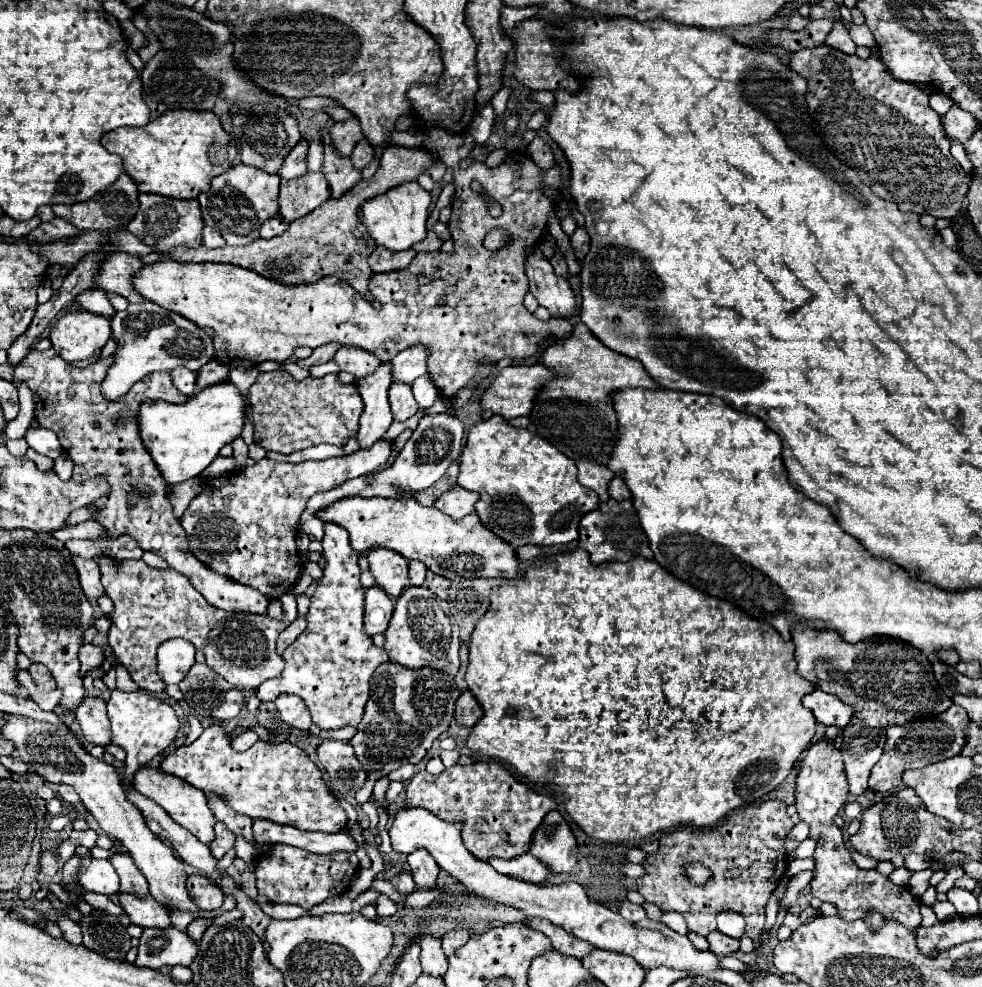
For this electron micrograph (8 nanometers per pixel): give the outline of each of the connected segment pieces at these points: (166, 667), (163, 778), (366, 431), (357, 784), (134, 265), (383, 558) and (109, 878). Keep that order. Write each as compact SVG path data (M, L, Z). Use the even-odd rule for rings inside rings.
M171 638L157 650L159 674L165 684L179 684L195 664L195 648L187 640Z
M141 768L135 772L133 776L133 786L137 788L137 792L141 792L143 796L149 796L149 800L153 800L155 804L161 804L161 808L165 808L165 812L169 812L169 816L181 824L183 828L187 828L191 834L195 834L201 842L209 844L215 838L213 826L215 826L215 816L207 806L207 798L199 788L193 788L189 782L161 772L161 768Z
M381 362L373 374L365 380L357 382L359 394L365 402L365 410L361 414L361 426L357 432L361 448L369 448L387 432L393 422L387 390L393 384L393 372L389 372L389 362Z
M323 740L317 746L317 758L325 768L329 788L339 792L341 796L351 790L359 790L365 782L365 772L355 758L353 746L341 740Z
M115 252L105 266L99 270L97 274L97 286L101 290L107 292L115 292L123 298L127 298L131 304L141 304L145 302L143 296L139 296L133 288L131 288L131 278L133 274L141 268L143 264L139 262L139 258L129 256L127 252Z
M375 548L367 554L367 560L371 564L371 574L377 580L377 586L381 586L389 596L401 596L405 588L409 588L409 576L407 576L407 560L391 550Z
M77 848L75 854L81 858L79 866L79 884L97 894L117 894L119 892L119 880L117 872L109 864L109 860L95 860L87 848Z

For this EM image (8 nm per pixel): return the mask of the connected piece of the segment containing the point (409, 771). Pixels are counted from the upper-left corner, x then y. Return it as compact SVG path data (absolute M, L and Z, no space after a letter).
M407 764L407 766L401 766L399 770L391 772L389 774L389 780L399 780L399 782L407 782L411 776L415 774L415 766L413 764Z

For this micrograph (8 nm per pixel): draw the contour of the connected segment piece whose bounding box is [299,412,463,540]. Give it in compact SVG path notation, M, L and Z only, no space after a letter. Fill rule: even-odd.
M429 414L425 416L419 426L413 430L413 436L407 440L407 444L403 446L401 454L397 456L395 464L389 466L387 470L379 472L379 474L365 474L359 478L353 478L337 488L331 488L329 492L317 492L317 496L313 496L307 502L307 508L299 520L301 530L309 536L313 536L315 540L323 540L323 522L315 516L317 510L347 498L347 496L383 496L383 498L393 498L393 496L405 496L407 492L421 492L425 488L429 488L431 484L435 484L449 468L449 464L453 460L459 460L461 456L461 440L463 440L463 422L453 416L453 414Z

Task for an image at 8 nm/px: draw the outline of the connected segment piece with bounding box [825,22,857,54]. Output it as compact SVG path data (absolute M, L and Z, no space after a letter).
M835 22L835 26L833 26L833 30L829 32L825 44L827 44L829 48L841 50L841 52L845 52L845 54L855 54L855 48L857 48L855 42L849 38L847 28L845 28L841 22Z

